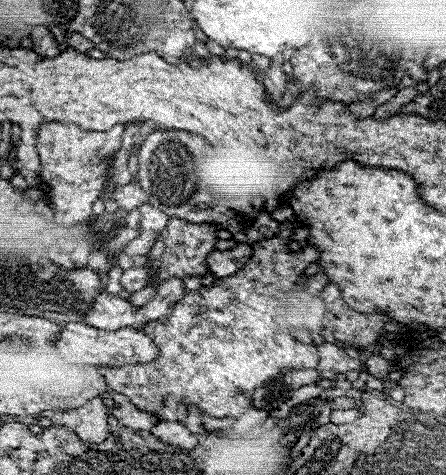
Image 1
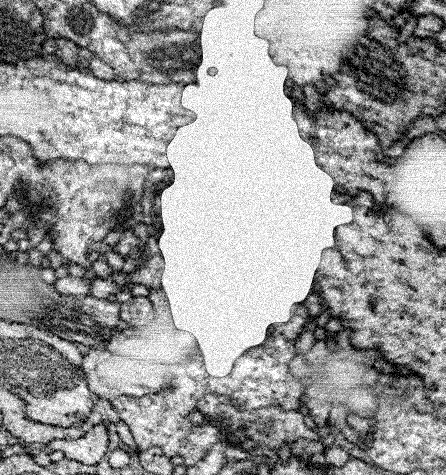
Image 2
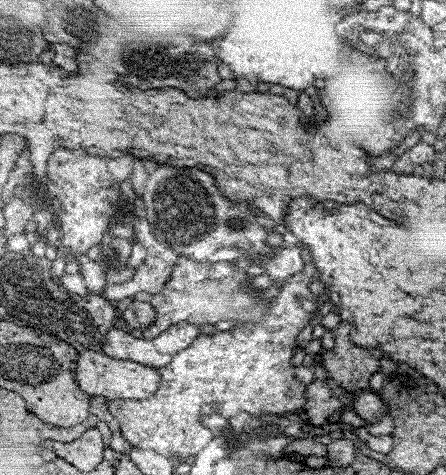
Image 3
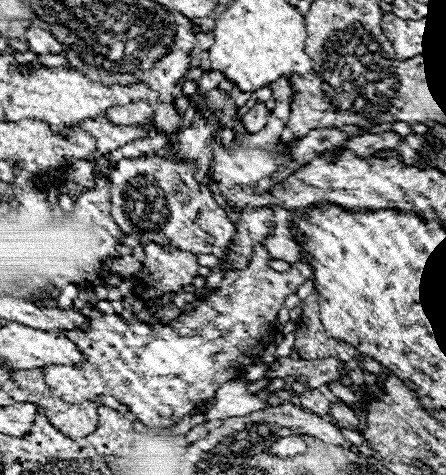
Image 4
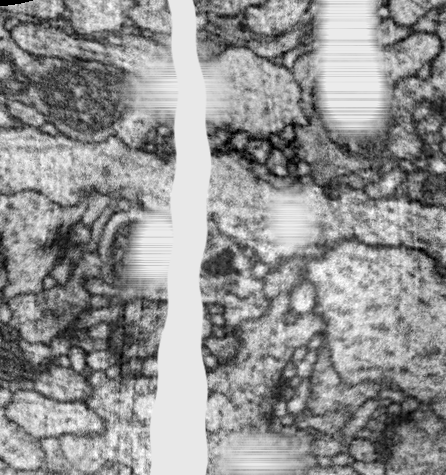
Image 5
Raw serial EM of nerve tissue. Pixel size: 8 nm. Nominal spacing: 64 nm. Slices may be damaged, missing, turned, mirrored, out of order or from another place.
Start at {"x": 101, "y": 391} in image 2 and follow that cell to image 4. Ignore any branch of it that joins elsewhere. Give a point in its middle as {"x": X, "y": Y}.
{"x": 27, "y": 349}

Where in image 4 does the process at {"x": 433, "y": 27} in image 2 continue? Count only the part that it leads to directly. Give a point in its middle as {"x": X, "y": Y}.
{"x": 405, "y": 6}

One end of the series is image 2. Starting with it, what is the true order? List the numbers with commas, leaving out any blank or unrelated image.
2, 3, 1, 5, 4

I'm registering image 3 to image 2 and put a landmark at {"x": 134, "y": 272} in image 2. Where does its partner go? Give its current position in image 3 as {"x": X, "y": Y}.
{"x": 136, "y": 274}

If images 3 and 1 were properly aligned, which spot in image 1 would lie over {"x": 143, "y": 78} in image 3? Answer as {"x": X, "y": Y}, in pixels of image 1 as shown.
{"x": 124, "y": 44}

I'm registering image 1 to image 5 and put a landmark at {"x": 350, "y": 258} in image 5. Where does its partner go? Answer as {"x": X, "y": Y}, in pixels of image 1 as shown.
{"x": 347, "y": 188}

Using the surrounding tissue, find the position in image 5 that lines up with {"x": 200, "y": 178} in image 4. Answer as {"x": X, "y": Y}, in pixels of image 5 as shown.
{"x": 226, "y": 224}

